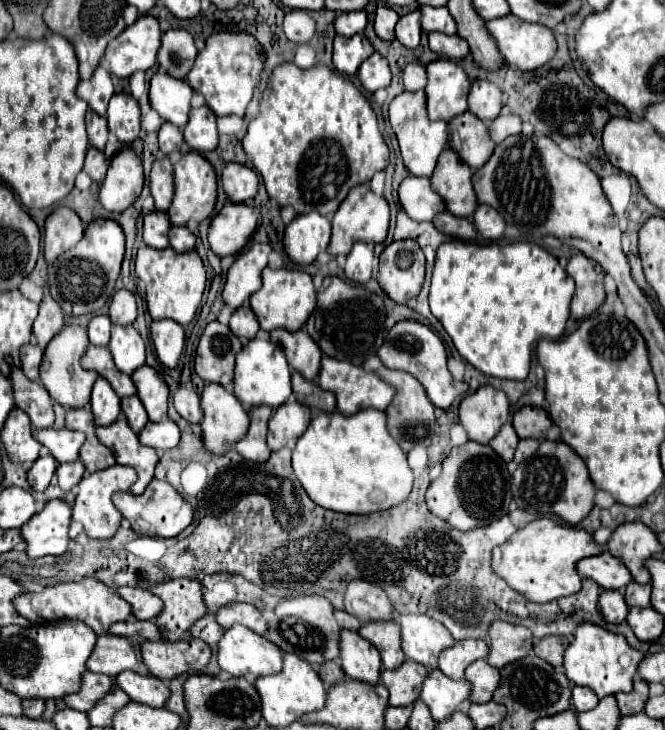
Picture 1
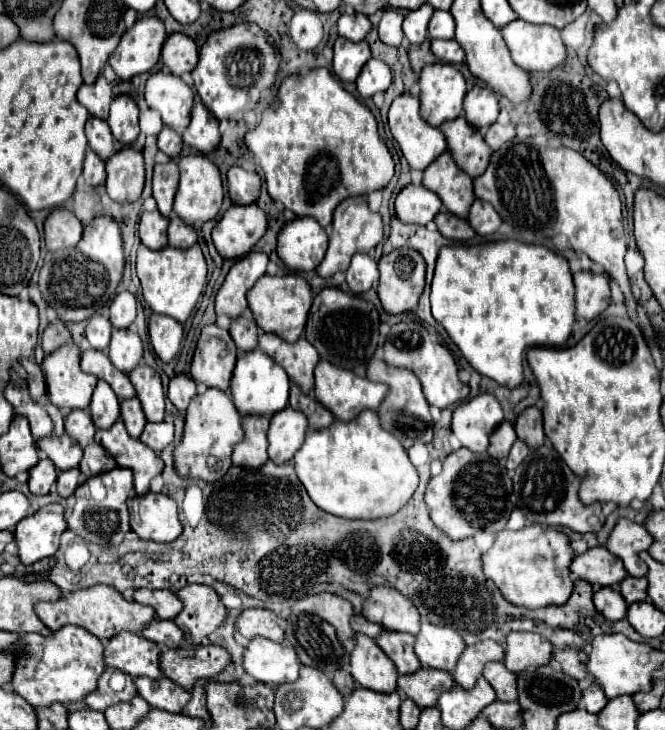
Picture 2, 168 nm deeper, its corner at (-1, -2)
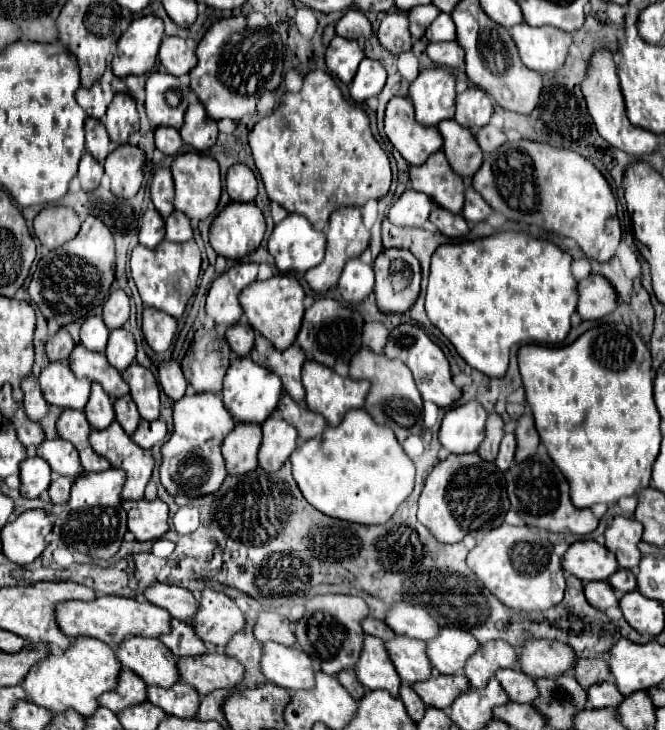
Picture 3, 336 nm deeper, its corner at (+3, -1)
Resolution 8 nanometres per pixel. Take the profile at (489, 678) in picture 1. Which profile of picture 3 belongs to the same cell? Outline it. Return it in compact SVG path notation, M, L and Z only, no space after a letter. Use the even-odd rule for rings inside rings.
M497 670L495 678L499 680L499 684L503 686L503 690L507 692L511 702L533 702L533 698L537 698L537 688L533 686L533 680L527 674L521 674L521 670Z

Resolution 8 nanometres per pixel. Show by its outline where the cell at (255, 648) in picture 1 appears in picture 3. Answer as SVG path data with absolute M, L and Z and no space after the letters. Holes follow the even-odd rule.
M265 642L261 648L259 664L267 682L287 690L313 688L313 662L303 650L277 642Z

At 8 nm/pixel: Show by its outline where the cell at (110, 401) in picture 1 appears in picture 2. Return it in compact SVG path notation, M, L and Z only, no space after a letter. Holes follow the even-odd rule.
M105 381L97 383L89 411L97 429L111 427L119 419L119 399L115 397L113 389Z

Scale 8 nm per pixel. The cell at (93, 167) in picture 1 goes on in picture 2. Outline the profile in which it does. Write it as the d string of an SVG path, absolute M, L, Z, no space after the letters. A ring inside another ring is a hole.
M87 151L85 165L83 165L83 177L87 185L103 185L105 183L105 161L99 159L95 151Z

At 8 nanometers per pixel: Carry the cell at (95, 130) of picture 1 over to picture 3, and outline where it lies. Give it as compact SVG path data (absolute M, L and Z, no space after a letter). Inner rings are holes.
M87 118L85 120L85 146L87 150L103 164L105 158L117 148L118 144L109 140L109 134L103 126L101 120L95 118Z

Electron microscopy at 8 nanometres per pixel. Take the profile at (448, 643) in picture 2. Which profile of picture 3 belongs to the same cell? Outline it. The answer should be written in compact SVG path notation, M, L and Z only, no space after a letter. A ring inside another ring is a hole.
M441 628L439 634L427 642L427 658L439 674L461 674L465 660L469 658L469 654L473 654L473 650L477 650L477 646L479 644L471 634L465 634L457 628Z

